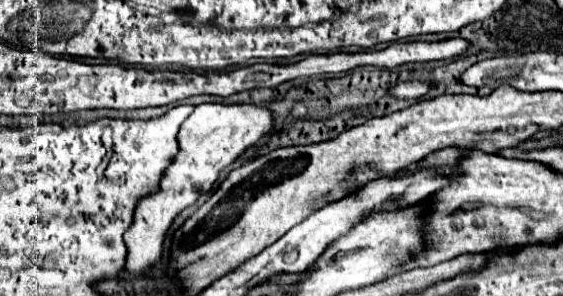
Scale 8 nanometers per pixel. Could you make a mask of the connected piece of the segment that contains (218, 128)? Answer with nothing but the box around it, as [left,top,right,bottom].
[123,104,273,274]

